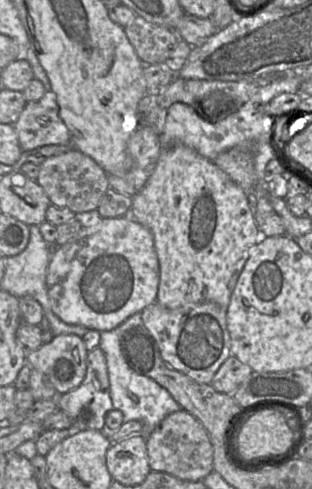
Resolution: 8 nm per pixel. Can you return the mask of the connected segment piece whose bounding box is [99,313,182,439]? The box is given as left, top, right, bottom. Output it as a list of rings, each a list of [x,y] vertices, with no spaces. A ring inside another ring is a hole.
[[[141,313],[132,315],[115,329],[100,332],[99,347],[106,357],[113,408],[122,412],[125,422],[130,420],[139,421],[143,426],[142,436],[147,439],[148,435],[150,435],[168,415],[182,408],[170,393],[157,382],[133,371],[121,353],[122,335],[127,330],[141,325],[143,325]]]

